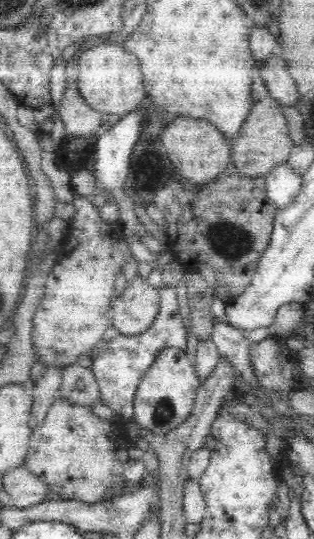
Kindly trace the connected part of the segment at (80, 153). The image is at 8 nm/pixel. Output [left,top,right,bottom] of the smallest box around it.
[55,134,99,171]

